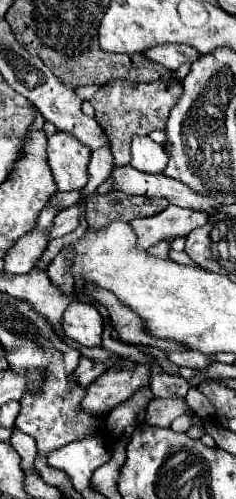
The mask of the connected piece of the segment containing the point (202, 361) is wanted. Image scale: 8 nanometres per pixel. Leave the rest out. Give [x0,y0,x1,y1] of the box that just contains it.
[166,351,212,369]

